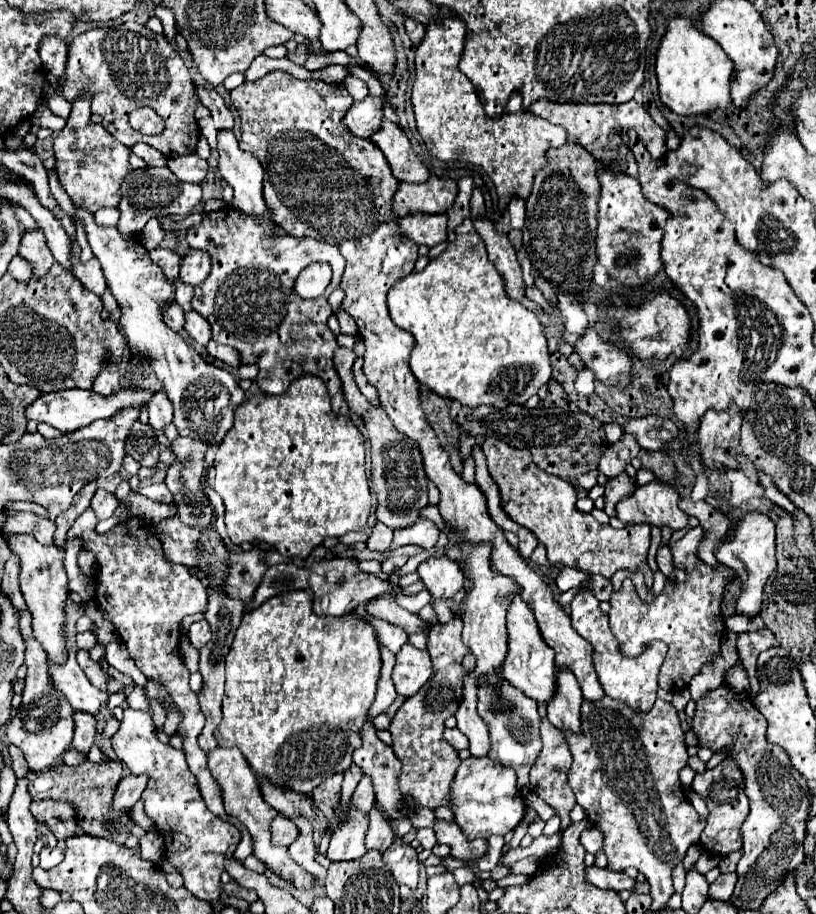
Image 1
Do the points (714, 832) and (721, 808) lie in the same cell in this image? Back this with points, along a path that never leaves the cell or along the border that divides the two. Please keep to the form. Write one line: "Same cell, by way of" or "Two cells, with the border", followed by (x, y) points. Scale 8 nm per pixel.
Same cell, by way of (717, 820)

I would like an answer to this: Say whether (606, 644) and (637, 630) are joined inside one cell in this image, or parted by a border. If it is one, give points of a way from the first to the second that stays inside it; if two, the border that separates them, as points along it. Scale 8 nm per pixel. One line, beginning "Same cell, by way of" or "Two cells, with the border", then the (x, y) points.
Two cells, with the border (608, 614), (609, 625), (613, 635), (618, 639), (619, 649), (627, 657), (639, 656), (650, 642), (656, 640), (663, 642)

